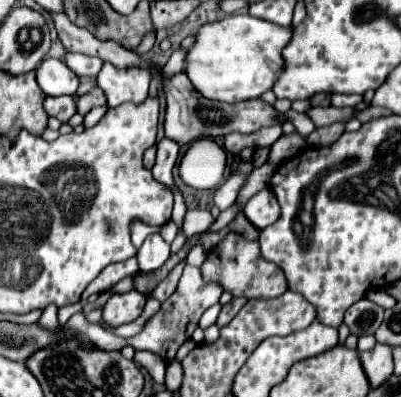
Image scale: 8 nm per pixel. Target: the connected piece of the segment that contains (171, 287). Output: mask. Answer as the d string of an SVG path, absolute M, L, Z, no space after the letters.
M185 261L179 263L179 265L175 265L175 267L169 271L169 275L153 289L151 295L153 295L153 297L159 297L159 301L165 301L165 299L177 289L177 281L179 281L179 277L181 277L183 267L185 267Z

